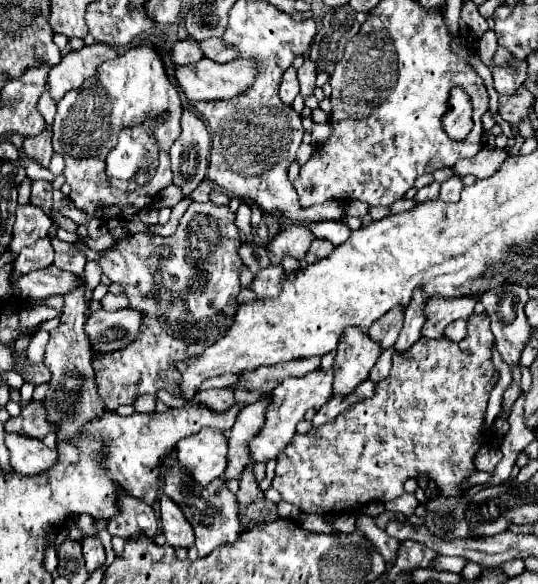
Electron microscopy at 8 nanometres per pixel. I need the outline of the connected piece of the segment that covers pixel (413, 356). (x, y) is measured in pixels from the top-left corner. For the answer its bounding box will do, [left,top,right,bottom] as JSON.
[272,314,498,516]

